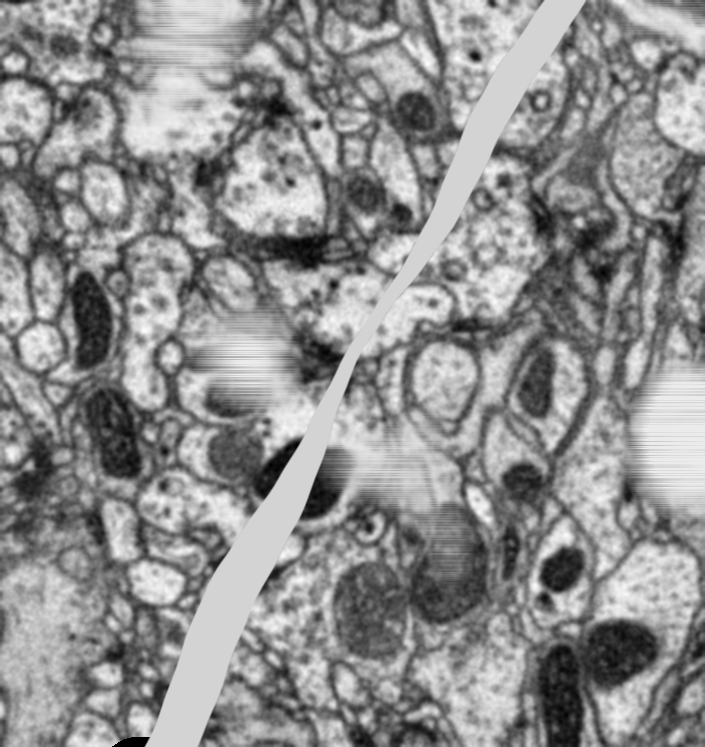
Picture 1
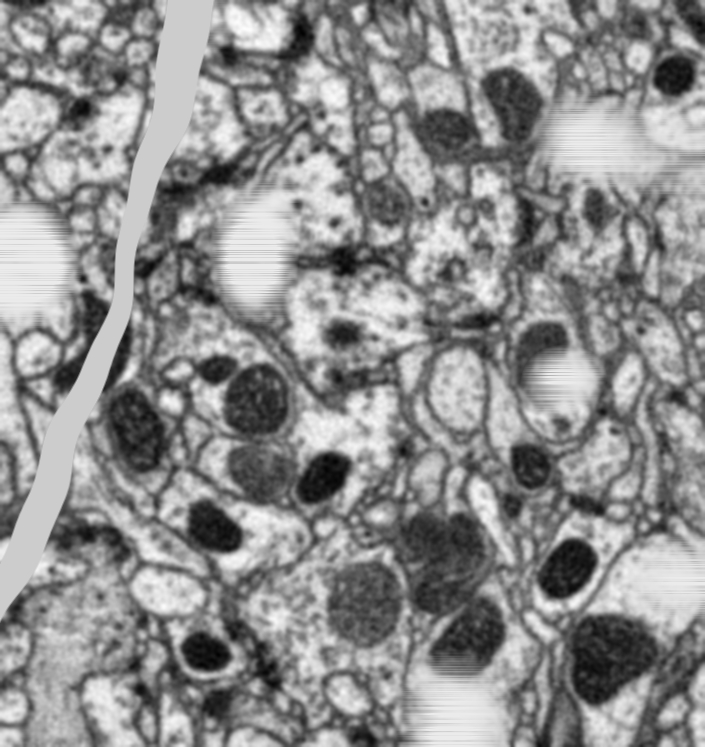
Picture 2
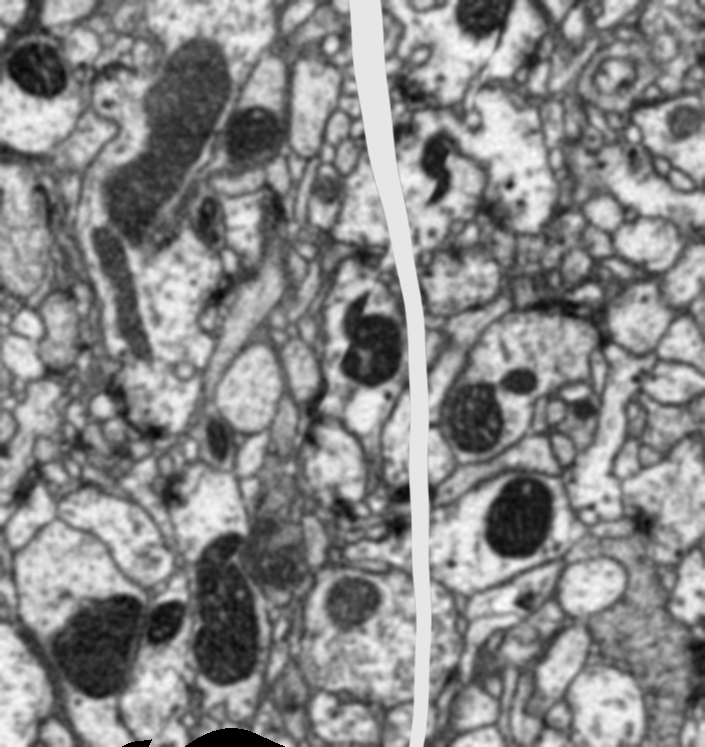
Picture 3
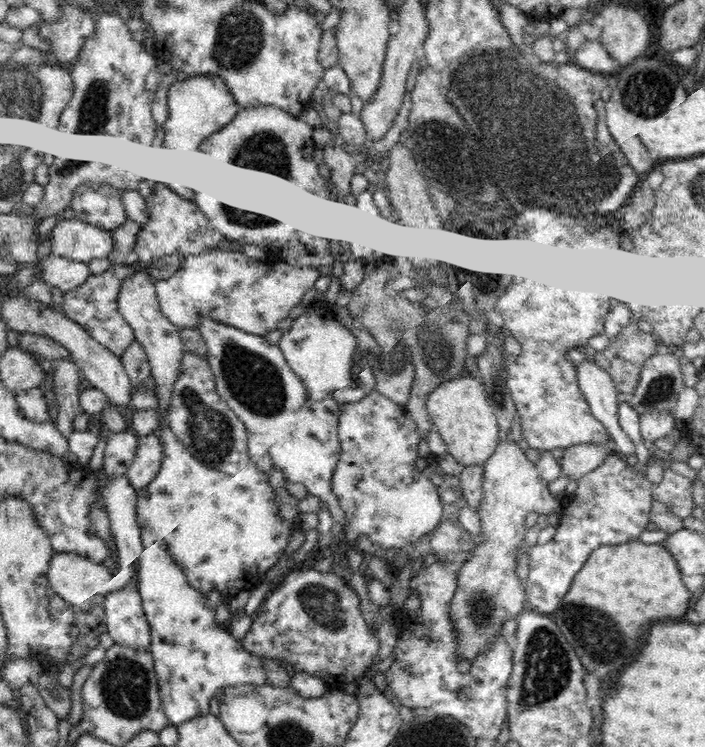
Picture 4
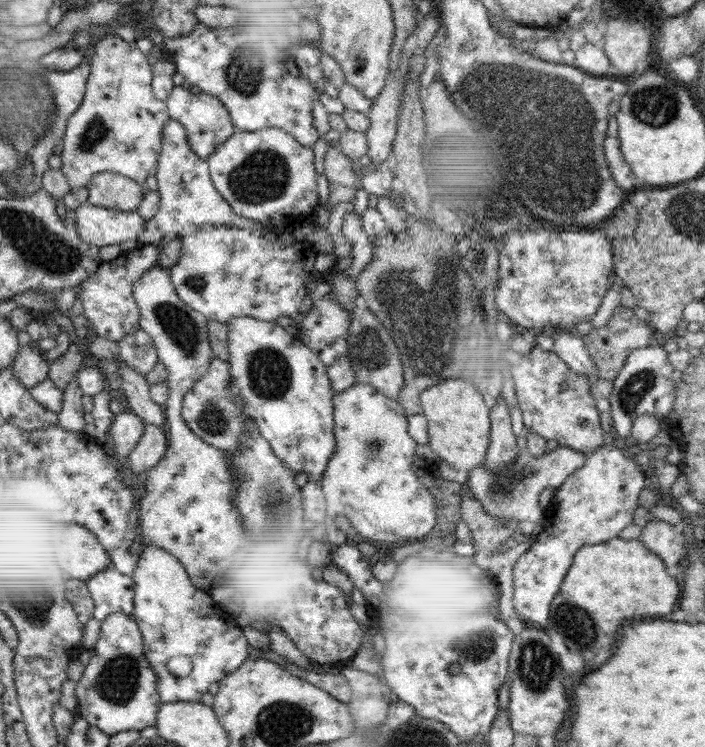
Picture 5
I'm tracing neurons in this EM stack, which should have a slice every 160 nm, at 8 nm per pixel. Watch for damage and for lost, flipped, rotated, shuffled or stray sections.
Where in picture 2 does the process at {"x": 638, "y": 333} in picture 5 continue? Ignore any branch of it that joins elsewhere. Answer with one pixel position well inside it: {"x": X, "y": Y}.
{"x": 655, "y": 335}

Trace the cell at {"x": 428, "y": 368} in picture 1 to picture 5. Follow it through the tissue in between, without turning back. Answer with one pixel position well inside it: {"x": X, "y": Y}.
{"x": 459, "y": 423}

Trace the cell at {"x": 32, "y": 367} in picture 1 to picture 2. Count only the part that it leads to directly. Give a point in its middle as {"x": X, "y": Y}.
{"x": 36, "y": 353}

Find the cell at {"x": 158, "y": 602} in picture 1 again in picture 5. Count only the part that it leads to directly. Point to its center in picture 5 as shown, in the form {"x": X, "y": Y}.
{"x": 77, "y": 552}

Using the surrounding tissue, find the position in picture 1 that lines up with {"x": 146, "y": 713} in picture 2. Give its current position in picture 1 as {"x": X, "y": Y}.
{"x": 117, "y": 701}

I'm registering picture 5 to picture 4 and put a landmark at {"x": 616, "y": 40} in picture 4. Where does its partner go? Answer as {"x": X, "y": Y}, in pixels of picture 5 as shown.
{"x": 624, "y": 42}

